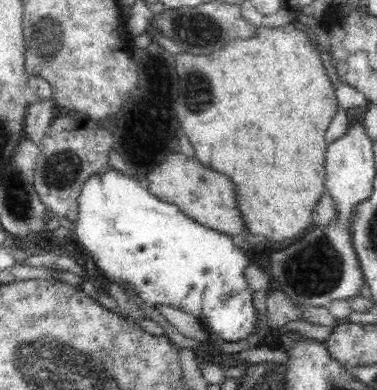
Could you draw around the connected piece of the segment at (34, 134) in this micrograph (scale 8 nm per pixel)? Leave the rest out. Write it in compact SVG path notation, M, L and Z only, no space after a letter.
M52 99L36 100L27 108L24 120L24 136L31 139L37 146L54 119L53 110L55 110L55 103Z

